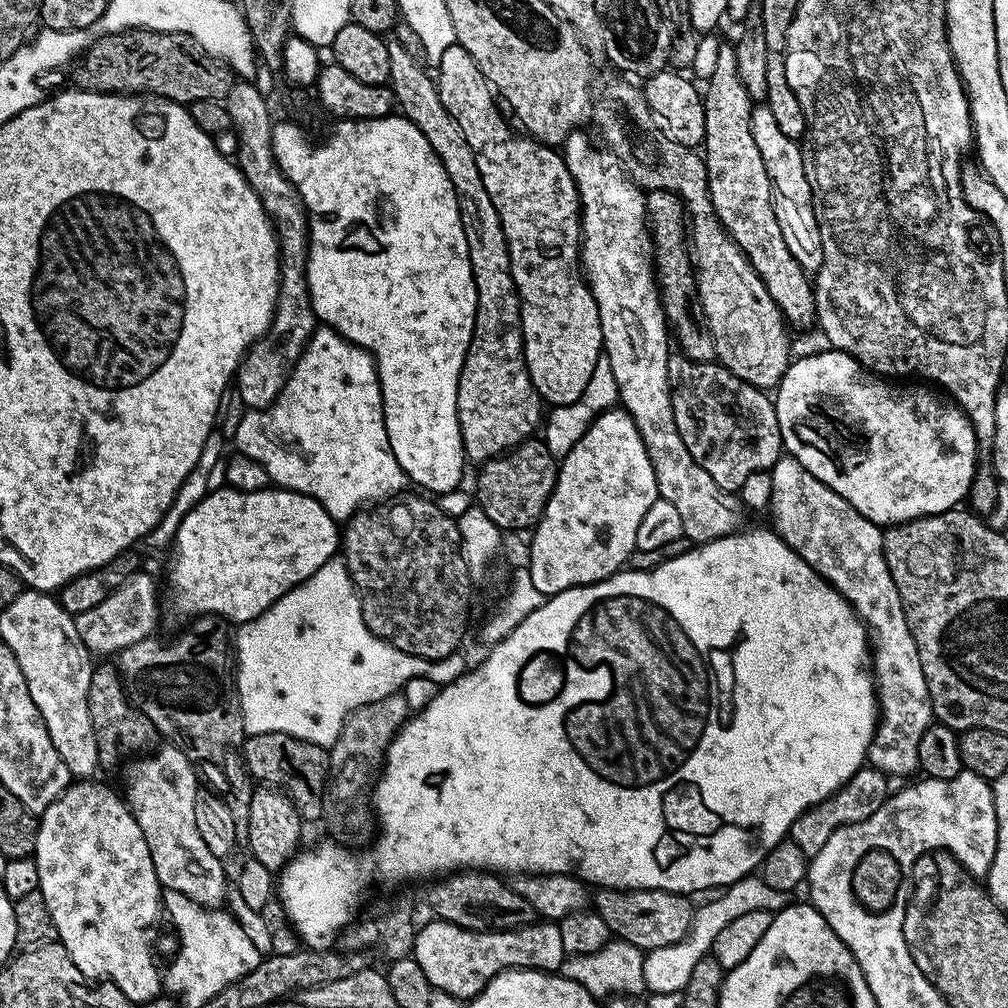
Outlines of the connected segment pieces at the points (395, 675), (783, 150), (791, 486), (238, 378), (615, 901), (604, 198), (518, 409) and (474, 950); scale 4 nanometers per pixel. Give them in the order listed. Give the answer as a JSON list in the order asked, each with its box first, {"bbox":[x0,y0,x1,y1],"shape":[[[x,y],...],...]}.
[{"bbox":[234,558,470,749],"shape":[[[333,558],[327,560],[319,570],[306,582],[302,582],[294,590],[287,592],[278,602],[274,602],[258,618],[248,621],[247,624],[239,625],[238,631],[234,636],[234,683],[236,694],[240,698],[240,712],[244,715],[244,731],[248,734],[266,734],[267,732],[281,732],[290,734],[294,738],[302,738],[306,742],[320,744],[323,748],[331,749],[333,742],[338,738],[342,726],[346,722],[348,715],[370,702],[378,702],[387,696],[397,695],[401,691],[403,684],[408,684],[417,676],[420,680],[429,680],[435,686],[452,684],[465,672],[469,671],[470,663],[463,656],[463,651],[457,650],[441,660],[427,660],[414,654],[406,654],[398,650],[393,644],[388,644],[385,640],[379,640],[378,637],[368,627],[362,618],[360,609],[360,594],[356,591],[356,584],[350,578],[346,570],[343,559]]]},{"bbox":[752,106,824,274],"shape":[[[767,106],[753,107],[752,133],[754,142],[758,142],[758,150],[762,150],[762,162],[766,162],[766,174],[770,174],[778,226],[782,226],[782,238],[786,238],[786,246],[790,246],[790,254],[794,254],[794,258],[804,267],[805,272],[814,274],[822,266],[824,255],[822,238],[812,205],[812,187],[806,178],[801,145],[786,138],[786,134],[778,130],[778,122],[774,122],[774,114],[770,114]]]},{"bbox":[770,456,934,778],"shape":[[[782,456],[770,475],[771,527],[823,580],[835,585],[868,630],[878,723],[868,747],[867,763],[892,778],[915,773],[920,767],[922,734],[934,722],[932,695],[922,674],[922,662],[918,662],[918,646],[914,646],[902,598],[898,598],[898,586],[894,586],[890,566],[886,566],[881,525],[858,514],[792,457]]]},{"bbox":[226,82,318,410],"shape":[[[252,82],[233,83],[226,97],[232,128],[240,145],[236,148],[234,163],[246,178],[248,185],[258,194],[272,227],[276,230],[276,243],[280,245],[280,293],[276,296],[276,309],[272,327],[245,352],[236,370],[234,387],[241,392],[242,402],[248,410],[269,408],[276,395],[294,370],[296,360],[317,328],[318,321],[312,309],[312,299],[306,278],[308,265],[308,214],[300,200],[298,190],[276,165],[272,149],[274,117],[269,101],[264,100]]]},{"bbox":[594,888,694,950],"shape":[[[600,888],[597,893],[594,911],[606,922],[611,935],[617,940],[628,940],[642,950],[674,946],[692,929],[694,904],[687,895],[657,888]]]},{"bbox":[562,130,742,545],"shape":[[[577,130],[571,132],[565,138],[562,145],[562,155],[566,166],[570,170],[570,174],[576,183],[576,189],[580,195],[580,266],[584,274],[585,280],[588,281],[588,288],[592,291],[594,302],[598,306],[598,318],[602,326],[602,338],[604,339],[603,355],[610,362],[610,370],[614,374],[614,382],[618,382],[618,390],[620,391],[619,403],[622,405],[623,411],[629,412],[634,418],[634,422],[638,426],[638,434],[642,434],[642,442],[646,446],[646,450],[650,454],[650,462],[654,466],[654,474],[656,475],[656,490],[659,499],[671,502],[682,518],[682,530],[687,539],[692,539],[697,545],[708,543],[709,540],[717,540],[723,536],[728,536],[732,532],[737,531],[741,527],[740,512],[742,513],[737,497],[731,492],[722,490],[718,486],[718,482],[714,482],[714,478],[710,478],[710,474],[706,474],[706,470],[702,470],[702,466],[698,466],[694,462],[694,458],[690,458],[690,450],[686,450],[686,442],[682,442],[682,438],[678,434],[678,430],[674,426],[674,410],[672,409],[672,391],[668,389],[668,357],[670,349],[668,349],[668,340],[670,344],[670,324],[664,315],[664,306],[660,298],[660,290],[656,279],[656,270],[654,267],[654,257],[652,254],[652,234],[648,226],[648,202],[646,199],[645,189],[632,181],[631,176],[624,171],[623,164],[620,163],[618,157],[612,153],[607,147],[599,146],[595,148],[592,140],[587,136],[587,131]]]},{"bbox":[388,39,542,462],"shape":[[[396,39],[388,40],[388,49],[390,50],[390,78],[388,84],[392,90],[392,99],[395,107],[409,120],[414,126],[418,126],[418,130],[422,130],[422,134],[426,134],[426,142],[430,142],[430,146],[434,146],[434,154],[438,154],[438,158],[442,162],[442,166],[446,166],[446,174],[450,174],[450,182],[454,182],[454,194],[458,198],[458,210],[462,214],[462,230],[466,230],[466,242],[470,250],[470,266],[474,274],[474,282],[476,283],[476,321],[474,322],[474,334],[472,341],[468,347],[468,353],[464,359],[462,366],[462,374],[458,382],[458,418],[460,419],[460,433],[462,434],[462,442],[464,443],[464,454],[469,461],[477,460],[483,462],[486,460],[495,460],[497,456],[503,456],[506,452],[511,452],[518,444],[523,444],[535,433],[536,428],[542,423],[542,412],[540,416],[540,408],[542,409],[542,401],[539,394],[536,392],[536,387],[532,384],[532,379],[528,373],[528,367],[524,361],[524,335],[520,329],[520,296],[516,292],[516,283],[512,277],[512,267],[510,266],[510,254],[508,253],[508,243],[504,237],[504,231],[500,225],[500,215],[498,210],[494,210],[494,202],[490,202],[490,194],[486,194],[486,186],[482,186],[482,178],[478,174],[478,162],[474,162],[474,150],[470,150],[470,146],[466,142],[466,134],[462,134],[462,126],[458,126],[458,122],[453,116],[448,113],[446,106],[442,106],[442,98],[440,91],[436,88],[436,81],[430,75],[429,69],[423,63],[414,58],[410,58],[410,54],[406,54],[406,50],[400,45]]]},{"bbox":[411,918,566,1002],"shape":[[[432,918],[429,921],[429,924],[422,925],[415,933],[411,957],[418,962],[418,966],[422,966],[422,971],[426,973],[426,978],[430,978],[435,991],[454,994],[454,998],[462,1002],[474,999],[499,972],[511,968],[533,968],[535,972],[559,973],[566,959],[556,922],[533,922],[524,928],[511,928],[505,932],[475,932],[445,920]]]}]

